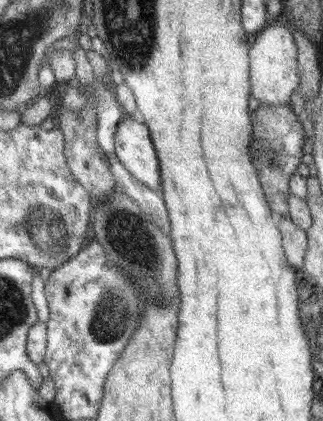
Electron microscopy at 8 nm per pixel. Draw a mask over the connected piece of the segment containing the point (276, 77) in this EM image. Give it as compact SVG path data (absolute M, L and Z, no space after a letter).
M277 18L270 27L252 36L253 41L249 47L249 58L253 67L250 70L250 80L253 83L253 95L259 103L269 107L289 103L294 90L299 86L298 48L294 42L292 30L282 18Z

